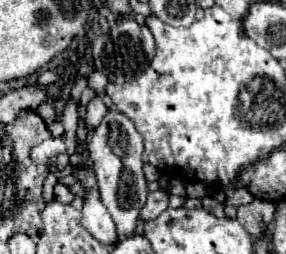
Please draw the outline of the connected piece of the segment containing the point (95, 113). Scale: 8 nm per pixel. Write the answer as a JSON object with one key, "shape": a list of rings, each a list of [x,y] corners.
{"shape":[[[99,96],[92,99],[86,107],[86,125],[92,129],[96,129],[107,114],[108,110]]]}

